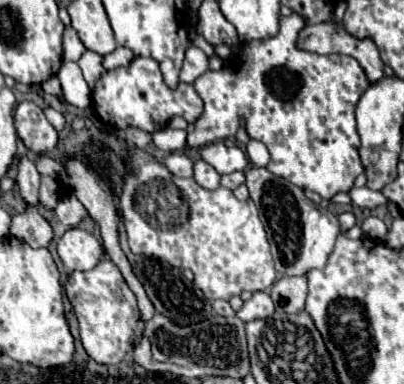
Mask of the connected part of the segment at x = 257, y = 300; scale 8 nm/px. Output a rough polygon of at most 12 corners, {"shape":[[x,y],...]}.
{"shape":[[255,291],[237,311],[241,321],[265,319],[275,305],[265,291]]}

